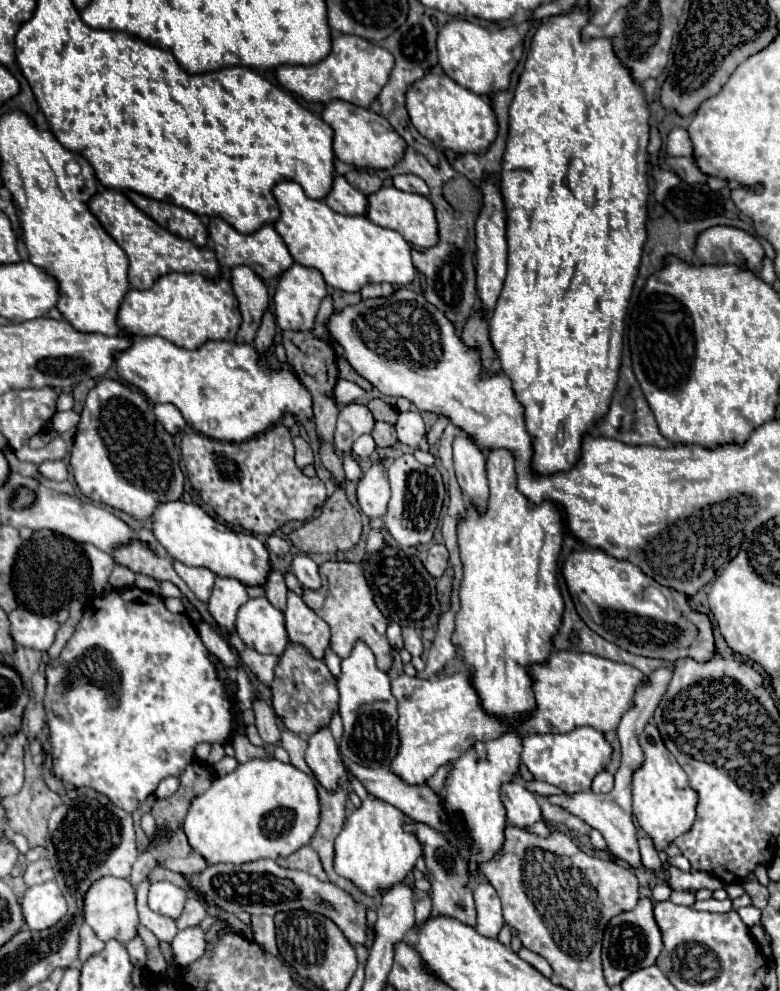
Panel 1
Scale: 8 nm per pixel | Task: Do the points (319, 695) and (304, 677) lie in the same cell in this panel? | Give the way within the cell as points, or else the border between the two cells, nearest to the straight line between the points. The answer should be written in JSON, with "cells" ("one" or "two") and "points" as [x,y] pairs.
{"cells":"one","points":[[313,686]]}

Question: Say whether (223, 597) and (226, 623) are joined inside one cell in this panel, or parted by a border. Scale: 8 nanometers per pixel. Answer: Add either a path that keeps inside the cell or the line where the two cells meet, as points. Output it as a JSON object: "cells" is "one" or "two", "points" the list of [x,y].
{"cells":"one","points":[[230,610]]}

